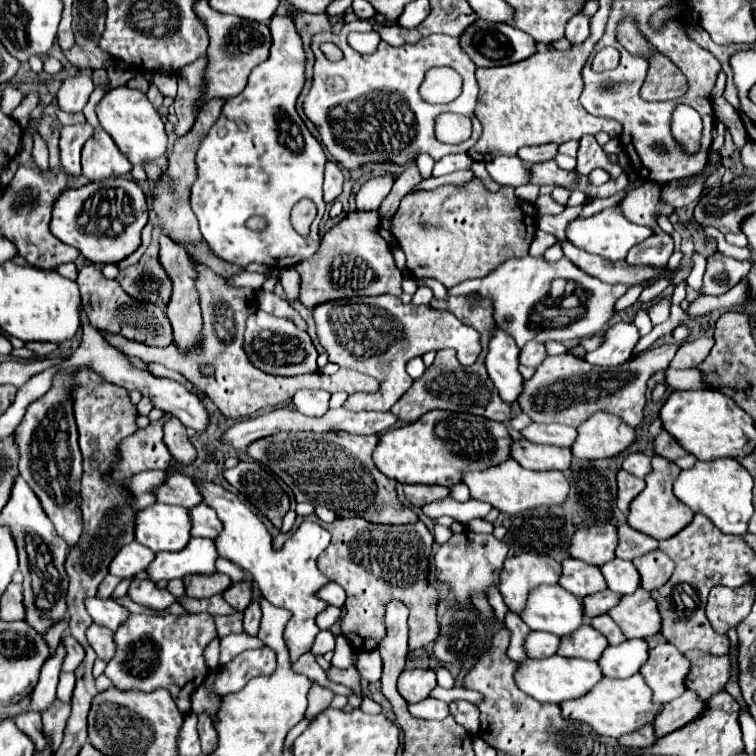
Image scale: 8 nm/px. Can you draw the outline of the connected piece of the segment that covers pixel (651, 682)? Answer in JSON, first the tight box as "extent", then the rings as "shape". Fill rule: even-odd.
{"extent":[641,644,689,704],"shape":[[[657,644],[649,650],[647,662],[641,666],[647,686],[653,690],[653,702],[667,704],[685,692],[685,676],[689,670],[687,658],[671,644]]]}

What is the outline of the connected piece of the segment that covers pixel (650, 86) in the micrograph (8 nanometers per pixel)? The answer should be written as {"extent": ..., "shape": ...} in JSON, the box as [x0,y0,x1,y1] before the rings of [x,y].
{"extent":[641,54,687,102],"shape":[[[653,54],[647,80],[641,86],[641,98],[647,102],[675,100],[677,96],[683,96],[685,90],[687,80],[683,72],[669,58]]]}

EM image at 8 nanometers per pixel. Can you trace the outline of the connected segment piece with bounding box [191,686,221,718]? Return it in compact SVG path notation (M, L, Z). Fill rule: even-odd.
M199 686L195 690L195 694L191 696L191 710L195 714L201 714L203 710L209 712L211 718L215 718L215 710L219 708L221 698L211 698L211 694L207 694L207 690L203 690L203 686Z

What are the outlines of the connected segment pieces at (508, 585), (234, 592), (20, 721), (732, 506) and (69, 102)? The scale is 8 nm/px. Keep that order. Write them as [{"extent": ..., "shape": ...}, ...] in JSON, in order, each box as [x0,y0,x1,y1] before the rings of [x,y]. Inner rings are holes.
[{"extent":[499,552,561,614],"shape":[[[523,552],[505,560],[499,580],[499,590],[503,594],[509,610],[519,614],[523,610],[527,594],[539,584],[557,584],[561,574],[561,564],[545,554]]]},{"extent":[223,578,253,610],"shape":[[[251,578],[243,580],[243,582],[233,582],[225,592],[223,592],[223,598],[235,608],[235,610],[245,610],[253,598],[253,582]]]},{"extent":[17,712,45,750],"shape":[[[21,712],[21,714],[17,714],[17,726],[35,742],[37,750],[43,750],[45,736],[43,736],[43,730],[41,730],[41,714]]]},{"extent":[673,458,753,534],"shape":[[[717,458],[717,460],[711,460],[711,462],[697,462],[693,468],[683,470],[673,484],[673,494],[683,504],[687,504],[693,512],[707,516],[725,534],[747,534],[747,522],[753,514],[751,490],[753,490],[753,478],[735,458]]]},{"extent":[57,74,93,112],"shape":[[[75,74],[63,80],[57,100],[59,108],[65,112],[81,112],[93,92],[93,80],[87,74]]]}]

